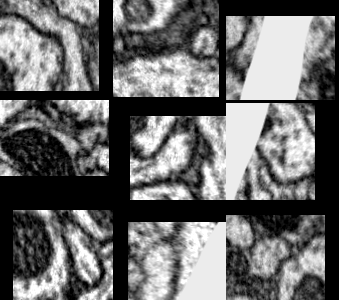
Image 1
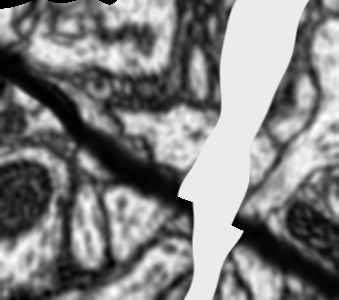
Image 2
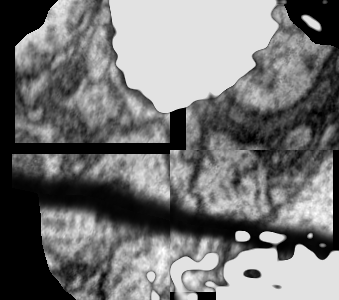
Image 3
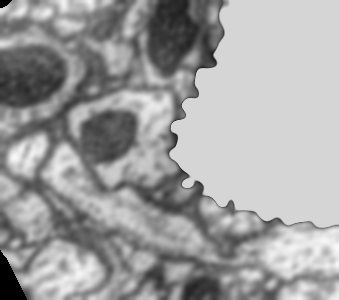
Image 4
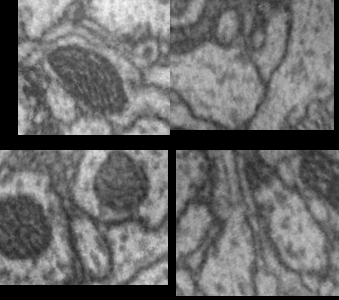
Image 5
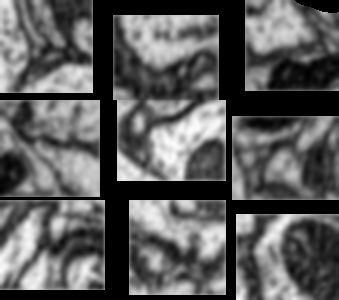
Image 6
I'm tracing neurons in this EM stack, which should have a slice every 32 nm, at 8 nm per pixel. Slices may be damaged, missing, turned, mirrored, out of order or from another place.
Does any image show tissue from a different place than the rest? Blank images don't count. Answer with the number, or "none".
none

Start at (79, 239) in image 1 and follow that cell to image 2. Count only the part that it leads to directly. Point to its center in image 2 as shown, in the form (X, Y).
(87, 230)

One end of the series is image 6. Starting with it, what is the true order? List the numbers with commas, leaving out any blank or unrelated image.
6, 4, 3, 2, 5, 1

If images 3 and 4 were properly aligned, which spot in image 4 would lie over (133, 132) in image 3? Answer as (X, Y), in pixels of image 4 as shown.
(143, 94)

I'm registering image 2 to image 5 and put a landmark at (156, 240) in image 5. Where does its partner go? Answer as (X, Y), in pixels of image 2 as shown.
(149, 210)

